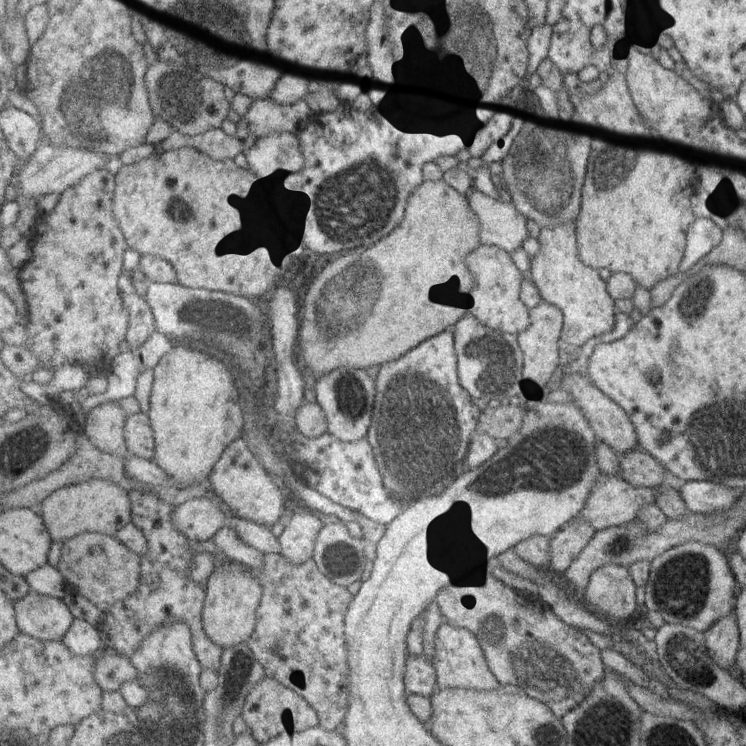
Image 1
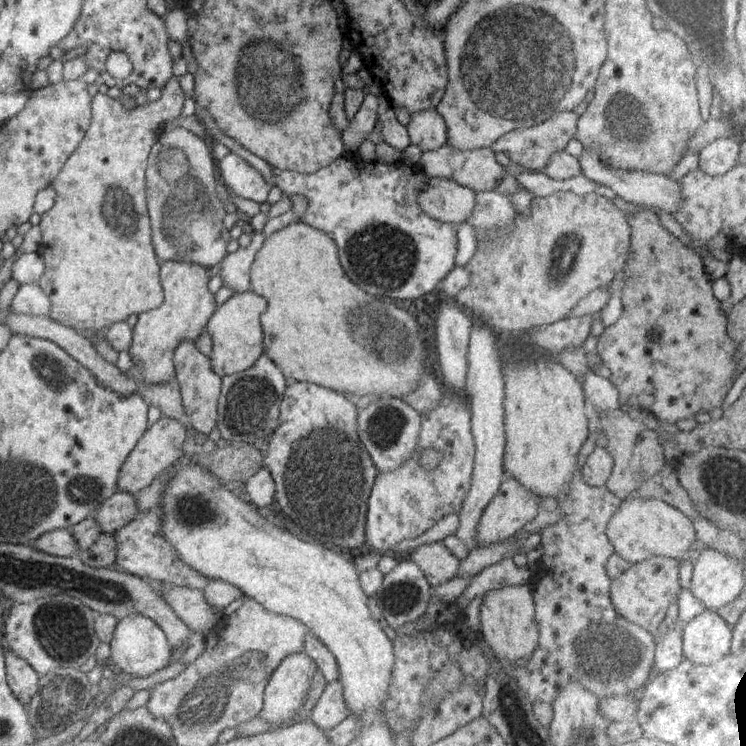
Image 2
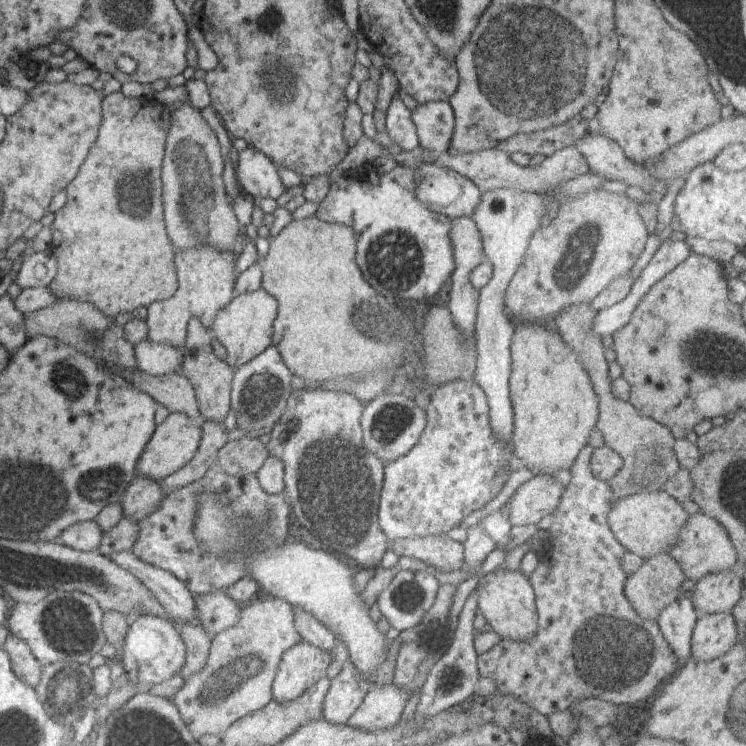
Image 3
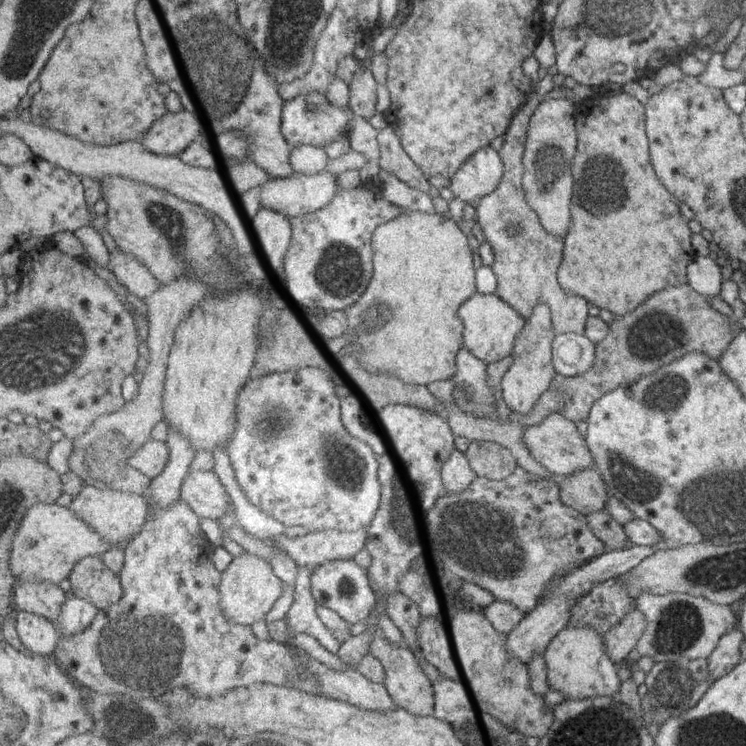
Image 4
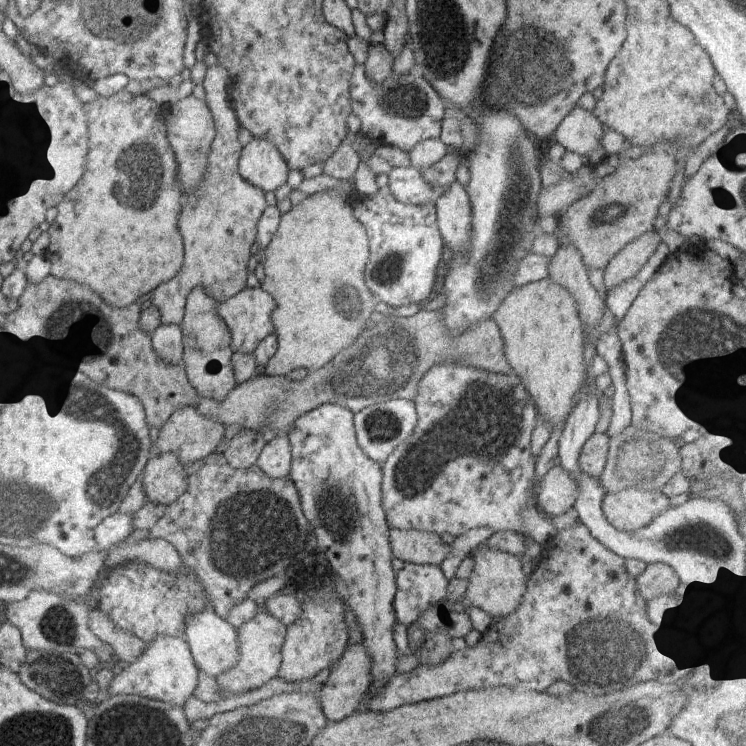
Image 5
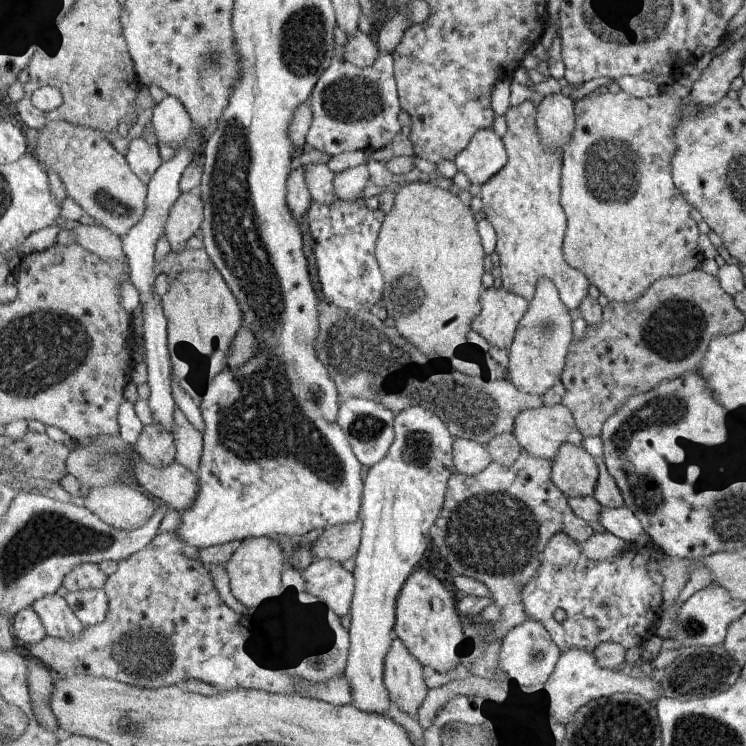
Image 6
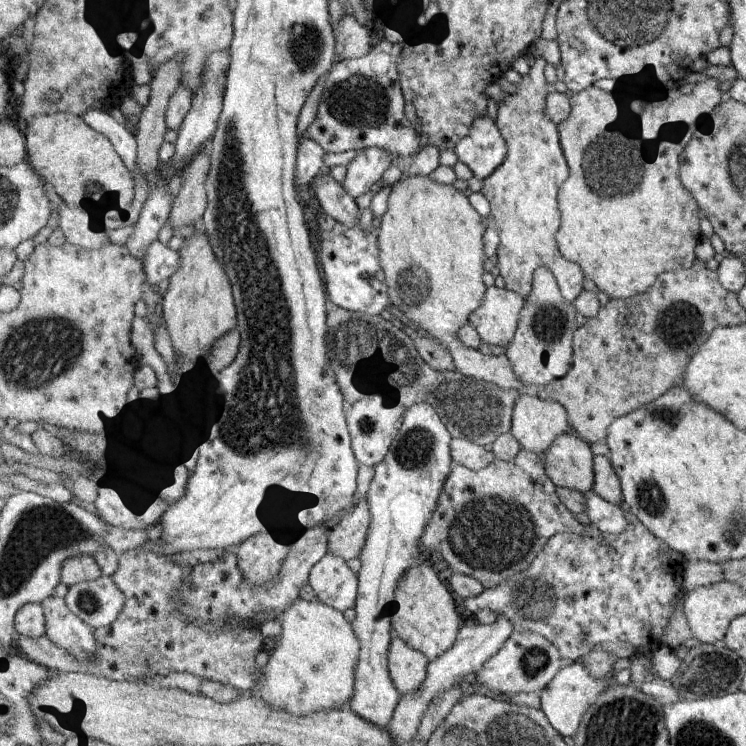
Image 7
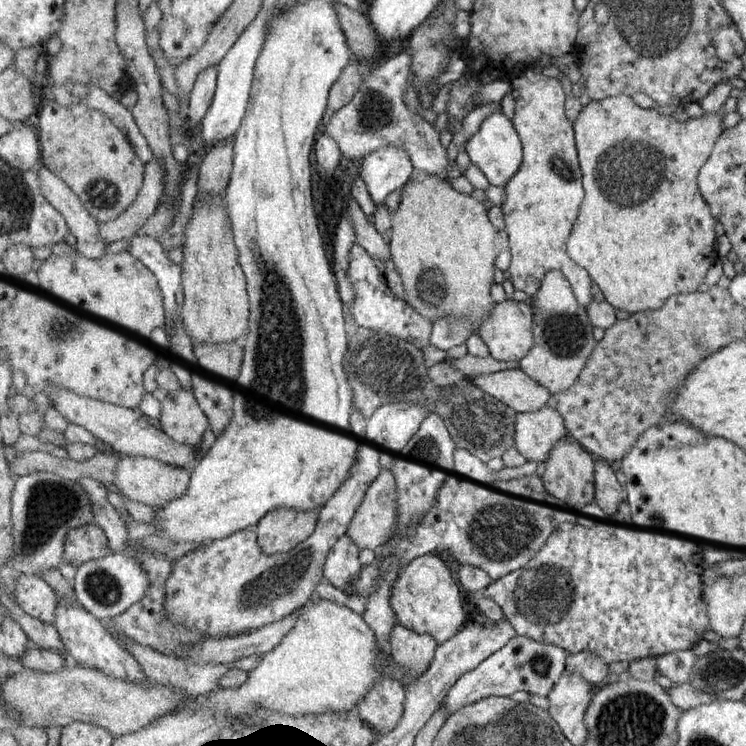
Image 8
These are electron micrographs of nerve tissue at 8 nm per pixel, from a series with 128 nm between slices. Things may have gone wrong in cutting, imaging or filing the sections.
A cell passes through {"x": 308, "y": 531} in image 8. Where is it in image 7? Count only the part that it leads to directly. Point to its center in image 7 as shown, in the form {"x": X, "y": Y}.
{"x": 262, "y": 557}

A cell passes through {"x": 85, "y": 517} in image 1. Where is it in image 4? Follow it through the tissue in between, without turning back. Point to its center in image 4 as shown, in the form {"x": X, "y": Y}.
{"x": 118, "y": 516}

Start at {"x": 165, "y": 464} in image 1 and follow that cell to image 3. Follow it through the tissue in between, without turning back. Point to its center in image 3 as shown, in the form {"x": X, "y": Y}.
{"x": 553, "y": 406}

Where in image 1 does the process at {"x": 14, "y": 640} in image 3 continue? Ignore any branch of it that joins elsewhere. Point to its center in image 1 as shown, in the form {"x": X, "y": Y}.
{"x": 724, "y": 639}

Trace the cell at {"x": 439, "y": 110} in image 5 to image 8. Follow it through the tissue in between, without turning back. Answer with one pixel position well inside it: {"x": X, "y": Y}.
{"x": 377, "y": 117}

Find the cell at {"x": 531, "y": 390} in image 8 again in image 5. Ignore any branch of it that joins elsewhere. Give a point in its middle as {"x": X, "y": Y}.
{"x": 313, "y": 268}

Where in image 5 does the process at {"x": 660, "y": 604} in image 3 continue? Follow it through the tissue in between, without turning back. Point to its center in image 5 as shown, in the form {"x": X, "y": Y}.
{"x": 656, "y": 579}

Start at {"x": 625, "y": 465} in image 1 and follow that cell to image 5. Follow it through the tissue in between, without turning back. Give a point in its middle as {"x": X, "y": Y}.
{"x": 163, "y": 478}

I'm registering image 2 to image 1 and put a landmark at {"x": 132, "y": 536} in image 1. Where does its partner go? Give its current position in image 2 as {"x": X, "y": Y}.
{"x": 611, "y": 565}

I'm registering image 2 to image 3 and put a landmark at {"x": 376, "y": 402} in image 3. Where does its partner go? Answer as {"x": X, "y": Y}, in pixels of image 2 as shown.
{"x": 366, "y": 404}

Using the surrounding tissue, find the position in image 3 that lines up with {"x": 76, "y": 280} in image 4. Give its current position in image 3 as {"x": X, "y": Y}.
{"x": 677, "y": 284}

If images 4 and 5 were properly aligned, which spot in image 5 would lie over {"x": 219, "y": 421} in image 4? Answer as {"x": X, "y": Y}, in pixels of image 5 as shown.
{"x": 535, "y": 425}

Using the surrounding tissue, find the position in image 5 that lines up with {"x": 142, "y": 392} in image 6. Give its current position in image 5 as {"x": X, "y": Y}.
{"x": 603, "y": 392}

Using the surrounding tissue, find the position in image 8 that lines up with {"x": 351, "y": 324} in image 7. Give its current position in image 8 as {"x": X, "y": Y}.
{"x": 359, "y": 336}

